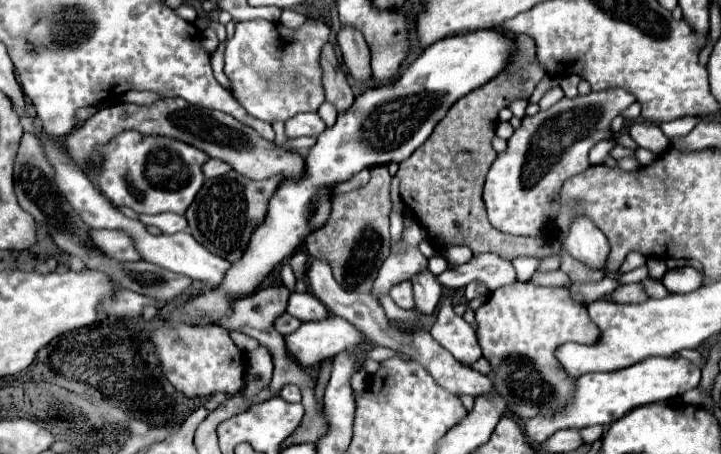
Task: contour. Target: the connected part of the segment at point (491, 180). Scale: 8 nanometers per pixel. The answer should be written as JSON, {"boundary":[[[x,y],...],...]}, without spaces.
{"boundary":[[[613,87],[577,95],[575,99],[563,97],[553,107],[539,111],[533,117],[525,117],[521,127],[509,137],[507,149],[497,153],[485,179],[483,201],[491,225],[511,235],[555,237],[563,183],[591,165],[589,149],[595,143],[613,137],[611,121],[633,103],[635,97],[629,91]]]}

